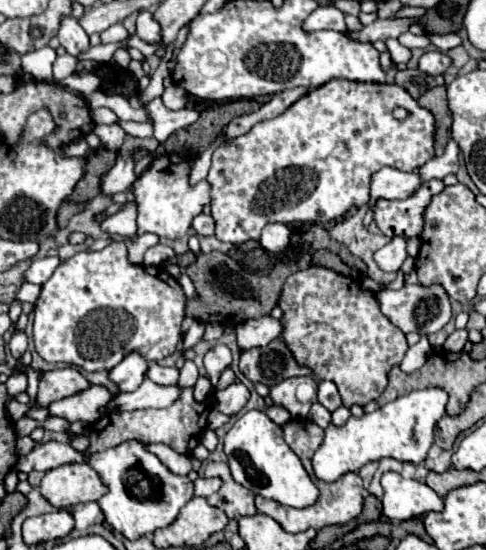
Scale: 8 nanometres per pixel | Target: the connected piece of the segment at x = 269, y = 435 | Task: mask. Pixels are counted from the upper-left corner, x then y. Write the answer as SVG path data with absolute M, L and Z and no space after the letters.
M260 410L246 412L230 428L224 438L224 454L228 456L232 478L258 496L276 500L292 508L306 508L318 500L318 488L304 470L300 458L284 442L282 428Z

